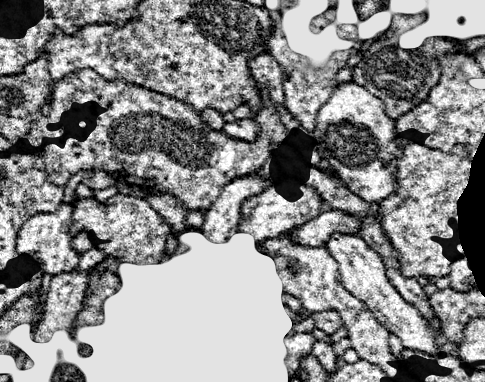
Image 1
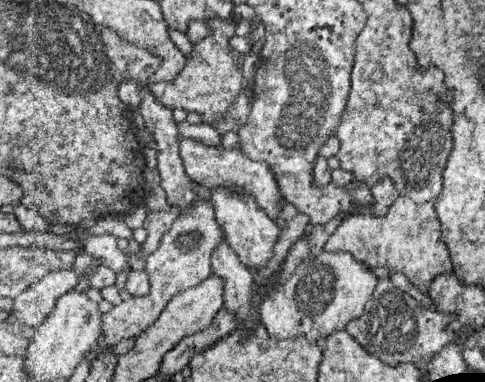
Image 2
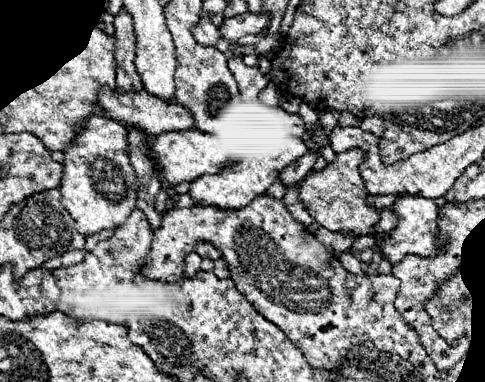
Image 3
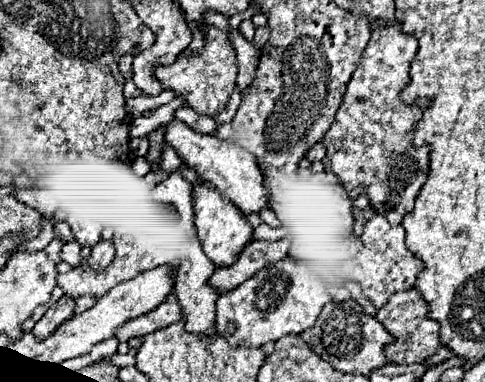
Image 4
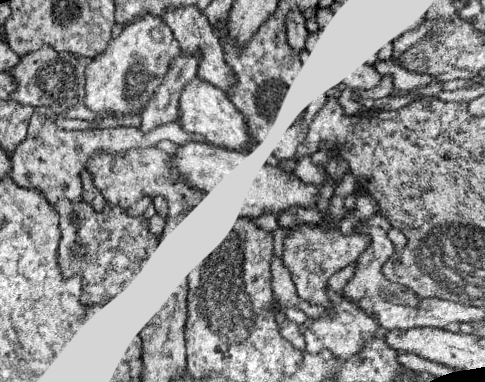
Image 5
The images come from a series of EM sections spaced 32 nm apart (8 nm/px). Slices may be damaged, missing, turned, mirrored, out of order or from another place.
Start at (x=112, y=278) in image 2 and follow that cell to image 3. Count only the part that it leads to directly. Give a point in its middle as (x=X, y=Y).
(x=235, y=5)

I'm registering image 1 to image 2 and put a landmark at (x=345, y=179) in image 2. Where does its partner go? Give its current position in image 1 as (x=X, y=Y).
(x=246, y=104)

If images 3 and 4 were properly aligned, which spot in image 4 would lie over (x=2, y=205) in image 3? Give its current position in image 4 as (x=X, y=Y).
(x=334, y=379)

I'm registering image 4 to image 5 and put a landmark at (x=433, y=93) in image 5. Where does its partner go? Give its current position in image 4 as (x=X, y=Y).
(x=27, y=178)

